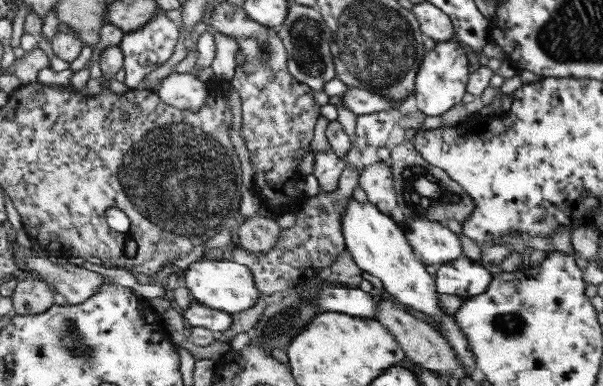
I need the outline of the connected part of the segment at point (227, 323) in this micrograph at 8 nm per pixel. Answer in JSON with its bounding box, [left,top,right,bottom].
[184,298,234,334]

